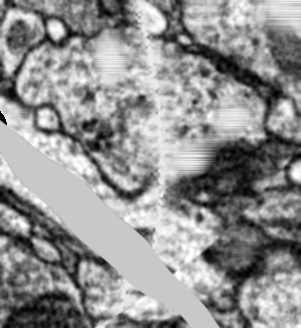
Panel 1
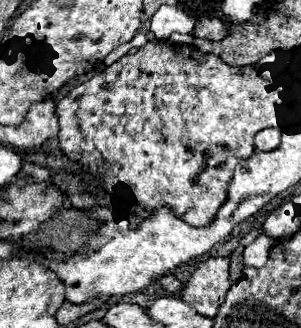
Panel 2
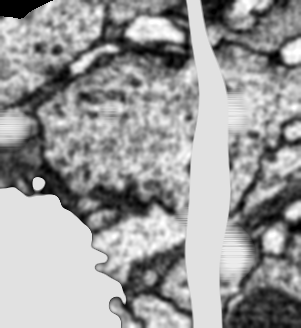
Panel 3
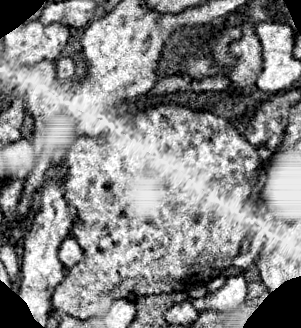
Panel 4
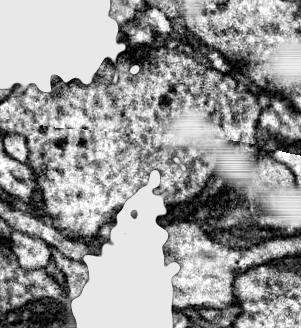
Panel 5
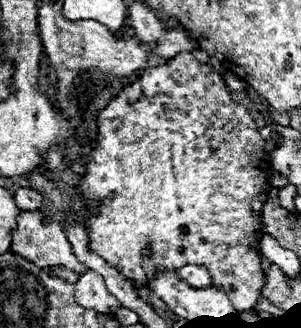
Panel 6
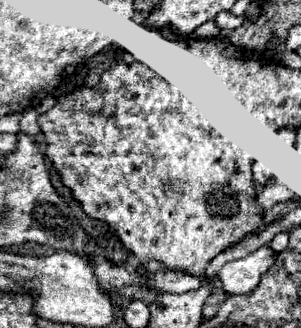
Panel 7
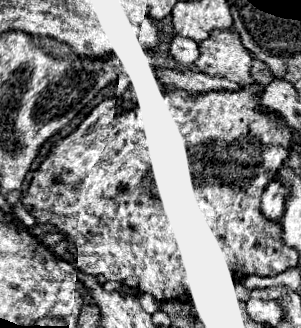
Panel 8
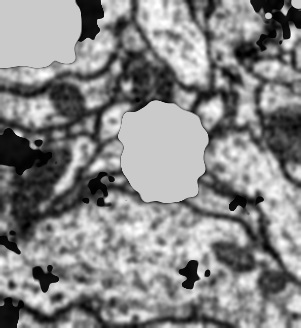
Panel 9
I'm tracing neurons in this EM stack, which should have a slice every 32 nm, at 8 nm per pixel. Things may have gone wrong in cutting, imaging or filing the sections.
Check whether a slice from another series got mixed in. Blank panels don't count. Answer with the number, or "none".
9

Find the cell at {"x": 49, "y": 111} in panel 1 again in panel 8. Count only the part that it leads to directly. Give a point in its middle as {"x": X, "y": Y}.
{"x": 275, "y": 196}

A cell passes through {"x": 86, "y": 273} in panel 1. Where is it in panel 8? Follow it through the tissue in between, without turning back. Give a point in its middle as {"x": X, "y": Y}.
{"x": 224, "y": 58}

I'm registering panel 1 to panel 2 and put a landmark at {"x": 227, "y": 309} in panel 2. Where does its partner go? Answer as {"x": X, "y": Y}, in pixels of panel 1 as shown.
{"x": 80, "y": 308}

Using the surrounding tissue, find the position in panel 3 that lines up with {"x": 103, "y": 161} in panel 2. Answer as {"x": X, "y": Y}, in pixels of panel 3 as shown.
{"x": 87, "y": 172}

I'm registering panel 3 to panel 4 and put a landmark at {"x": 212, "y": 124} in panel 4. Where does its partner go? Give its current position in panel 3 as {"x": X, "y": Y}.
{"x": 56, "y": 160}

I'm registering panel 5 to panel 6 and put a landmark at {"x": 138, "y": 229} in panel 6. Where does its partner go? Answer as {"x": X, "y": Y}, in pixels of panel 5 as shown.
{"x": 77, "y": 192}

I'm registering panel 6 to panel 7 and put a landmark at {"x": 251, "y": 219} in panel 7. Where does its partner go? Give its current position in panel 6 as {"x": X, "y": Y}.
{"x": 141, "y": 282}

